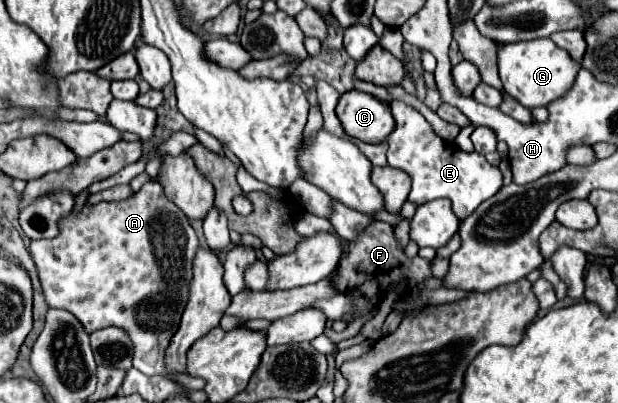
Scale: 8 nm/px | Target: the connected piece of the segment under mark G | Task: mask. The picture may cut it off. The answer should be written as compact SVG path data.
M549 38L499 46L497 66L505 92L513 96L517 102L521 102L525 108L545 106L551 100L557 100L557 96L563 96L563 92L567 92L581 68L579 64L573 64L573 60L569 60L569 54L555 46Z

